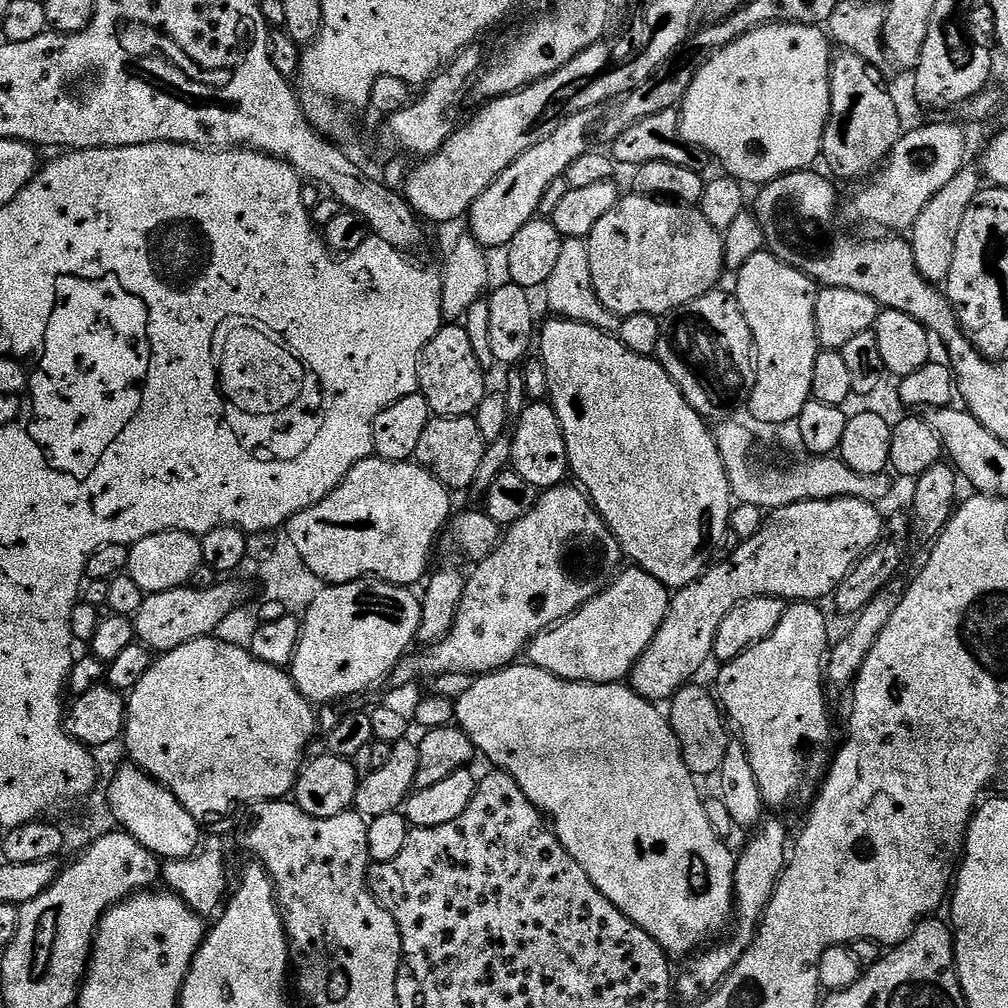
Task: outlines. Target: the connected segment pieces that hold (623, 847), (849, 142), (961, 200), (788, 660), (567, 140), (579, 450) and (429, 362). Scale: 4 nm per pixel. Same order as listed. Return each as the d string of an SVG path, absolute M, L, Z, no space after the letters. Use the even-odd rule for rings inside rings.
M527 662L513 663L507 668L500 669L499 672L490 672L473 680L476 681L469 686L468 692L462 693L460 700L455 701L454 720L460 731L470 738L473 749L479 755L481 752L492 763L493 769L503 770L508 773L510 778L514 778L514 782L522 790L522 794L526 794L526 798L541 814L550 818L551 831L570 854L570 858L574 858L574 862L578 862L578 866L582 866L582 870L586 870L586 878L590 878L594 887L631 924L636 924L672 958L675 956L691 957L693 953L703 949L713 939L711 936L715 932L722 931L727 924L729 927L734 916L736 856L724 845L727 843L718 834L714 834L714 826L704 810L705 801L700 800L700 792L696 789L697 781L688 771L688 767L684 765L684 756L680 753L680 743L676 741L672 725L668 723L667 715L656 709L659 707L653 701L644 700L624 682L581 684L558 678Z
M844 50L832 57L832 69L828 75L832 105L820 150L823 163L828 163L844 180L859 181L867 177L877 165L887 160L888 153L902 135L896 100L882 85L876 84L876 72L873 65L853 52Z
M971 166L961 168L958 174L954 174L954 178L950 178L950 182L946 182L946 186L942 186L942 190L938 190L938 194L934 194L934 198L930 198L930 202L926 202L922 214L918 214L918 218L912 223L910 243L914 262L922 278L933 282L947 281L950 262L954 262L954 242L958 242L962 218L966 218L966 210L982 190L982 176L977 169L976 172Z
M792 602L785 607L782 622L778 622L774 634L752 644L738 658L727 661L716 676L714 692L718 703L731 727L740 731L738 740L745 748L760 796L769 809L784 808L803 792L811 793L829 763L832 720L828 717L828 700L824 697L824 665L829 648L828 620L823 612L812 602Z
M600 108L582 110L570 118L566 118L542 142L530 146L526 154L522 154L483 192L468 211L467 231L480 243L481 249L503 249L526 226L526 222L537 219L540 205L546 200L546 186L550 182L560 180L568 167L578 158L589 152L588 135L593 135L598 121L601 119Z
M551 319L545 322L541 332L539 329L538 348L540 344L540 352L538 352L538 358L546 366L547 399L562 426L562 434L566 438L568 447L568 466L571 475L573 477L576 475L575 483L592 501L596 513L604 519L604 525L612 531L614 538L620 543L621 553L627 559L629 556L632 559L629 561L635 567L658 578L658 582L662 582L670 590L679 590L686 587L687 584L693 584L706 570L706 565L709 563L708 547L715 542L716 536L726 532L728 519L732 516L734 507L732 487L726 478L726 470L722 466L722 458L716 445L713 429L706 423L705 417L698 415L690 406L690 402L686 402L686 398L680 393L680 387L672 381L670 374L666 374L666 370L660 365L659 360L651 356L634 354L634 350L630 350L620 341L619 335L603 332L577 320Z
M456 322L441 327L420 355L420 392L436 416L472 416L486 395L484 376L485 368L478 366L478 358L474 358L470 334Z

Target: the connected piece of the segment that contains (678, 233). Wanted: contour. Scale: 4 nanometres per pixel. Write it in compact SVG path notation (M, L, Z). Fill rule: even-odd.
M639 194L625 195L610 211L602 218L598 218L598 226L594 226L591 236L587 237L588 253L590 254L590 274L594 282L594 290L602 302L602 306L609 308L611 312L623 318L634 314L650 314L657 318L663 317L664 313L672 312L675 308L681 308L683 304L689 304L694 298L706 295L713 291L720 280L720 275L726 272L724 267L724 238L721 229L710 226L706 218L701 214L699 207L685 206L679 202L665 202L660 198L642 196Z

